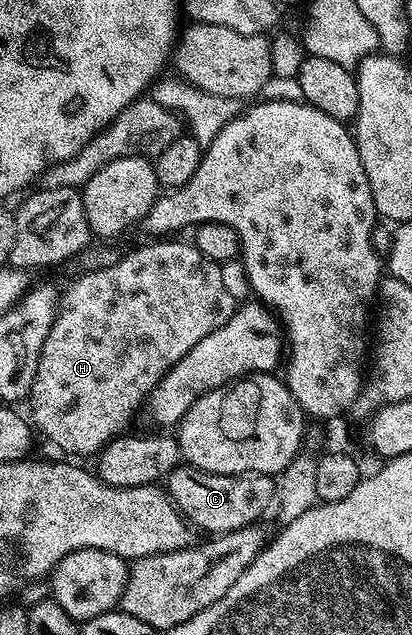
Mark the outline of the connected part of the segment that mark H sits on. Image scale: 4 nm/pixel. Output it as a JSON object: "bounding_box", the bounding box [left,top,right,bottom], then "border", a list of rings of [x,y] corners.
{"bounding_box":[28,240,236,456],"border":[[[150,240],[154,242],[150,242],[147,246],[142,246],[139,250],[134,250],[129,254],[129,252],[123,253],[122,258],[118,263],[112,265],[111,267],[104,268],[103,270],[98,271],[88,271],[86,274],[79,274],[77,277],[73,279],[69,284],[70,287],[67,288],[66,291],[61,291],[60,297],[56,302],[56,309],[54,312],[54,323],[52,324],[52,328],[48,332],[48,336],[44,340],[44,348],[40,352],[40,360],[38,361],[38,367],[36,368],[36,376],[32,380],[32,388],[30,389],[30,396],[28,399],[28,407],[30,406],[30,414],[29,417],[32,419],[32,426],[35,431],[39,435],[42,434],[47,438],[48,441],[51,442],[54,446],[59,446],[60,449],[63,450],[63,455],[66,456],[74,456],[70,454],[91,454],[91,456],[97,455],[105,446],[108,445],[113,438],[119,437],[127,431],[131,429],[130,421],[134,418],[134,413],[137,412],[138,409],[143,409],[144,403],[149,399],[150,394],[156,388],[156,384],[171,368],[182,359],[186,353],[192,348],[196,348],[196,344],[200,344],[200,340],[204,340],[204,336],[208,336],[208,332],[212,332],[216,328],[220,328],[220,324],[224,324],[230,319],[231,316],[234,315],[236,309],[236,300],[232,296],[228,296],[227,290],[224,289],[224,280],[220,276],[220,272],[222,271],[221,265],[219,263],[214,262],[209,259],[208,256],[202,255],[201,252],[197,249],[194,244],[191,244],[189,241],[186,242],[166,242],[170,240]]]}

